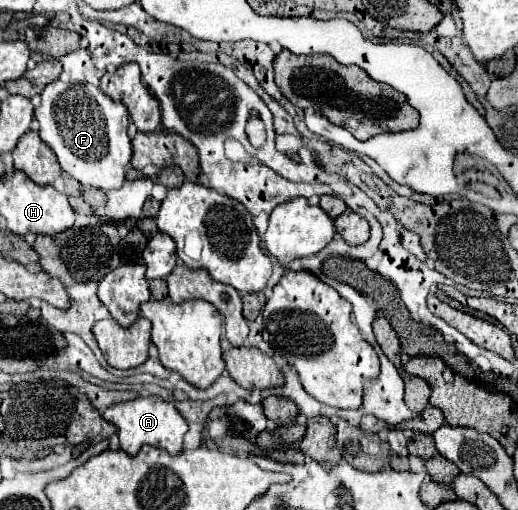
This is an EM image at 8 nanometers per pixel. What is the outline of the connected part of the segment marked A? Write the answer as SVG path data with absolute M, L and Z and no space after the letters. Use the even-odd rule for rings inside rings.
M143 397L143 399L133 399L125 403L111 405L103 417L117 427L117 435L121 441L121 449L127 455L137 455L143 445L153 445L169 451L171 455L177 455L183 451L183 435L187 433L187 421L179 415L173 403L163 401L161 397Z

